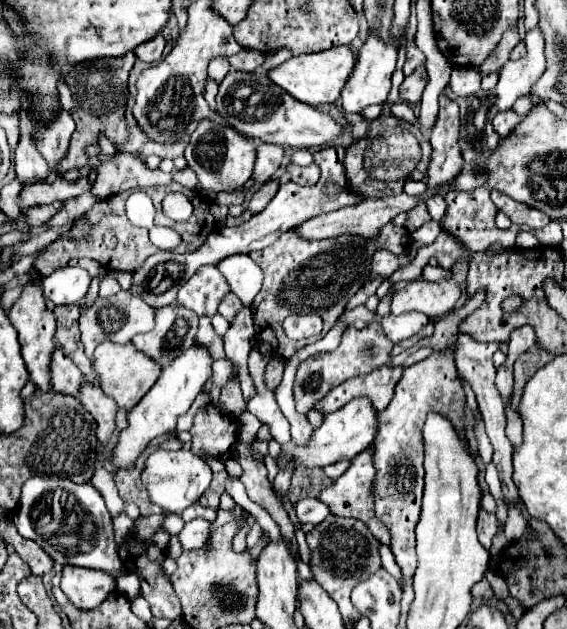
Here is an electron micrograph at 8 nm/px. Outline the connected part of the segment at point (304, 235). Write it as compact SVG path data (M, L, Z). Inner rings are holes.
M431 187L419 195L419 197L409 197L405 193L397 195L397 197L389 197L389 199L363 199L355 205L349 205L349 207L341 207L337 211L331 211L331 213L323 213L323 215L317 215L313 219L307 219L305 223L297 225L295 229L295 235L299 239L309 239L309 241L319 241L319 239L327 239L327 237L339 237L343 233L351 233L351 235L359 235L363 239L373 239L373 235L377 235L377 231L389 223L397 213L401 211L409 211L413 209L417 203L423 203L425 201L425 195L433 195L437 191L433 191Z

